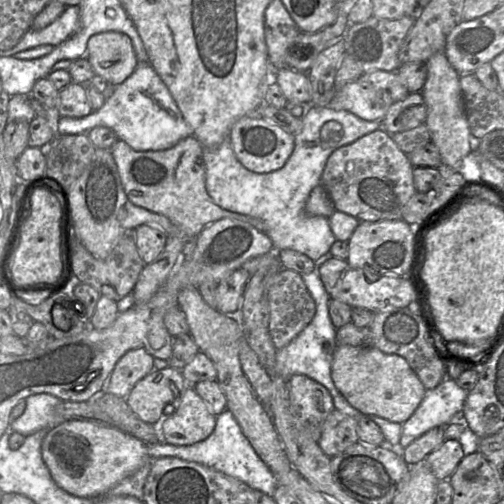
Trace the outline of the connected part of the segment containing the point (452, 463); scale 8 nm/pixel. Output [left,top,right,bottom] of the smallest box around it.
[426,440,464,481]

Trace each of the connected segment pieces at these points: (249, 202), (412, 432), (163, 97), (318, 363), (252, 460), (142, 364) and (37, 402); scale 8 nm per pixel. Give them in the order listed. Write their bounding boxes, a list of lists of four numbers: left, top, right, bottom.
[[204,105,382,261],[369,377,468,448],[58,63,192,151],[274,266,365,419],[147,410,277,496],[104,348,153,399],[11,393,66,437]]

